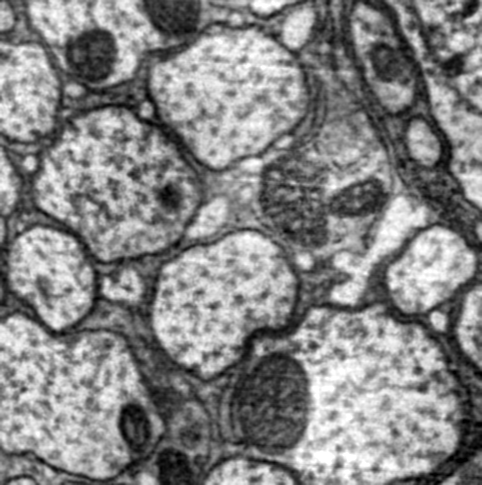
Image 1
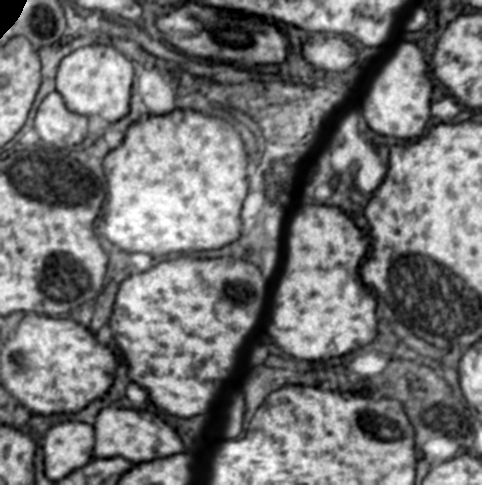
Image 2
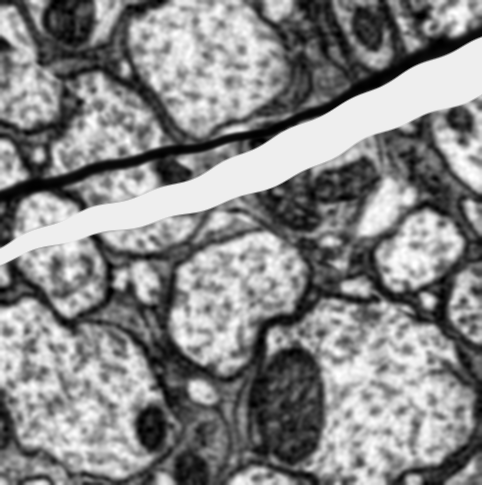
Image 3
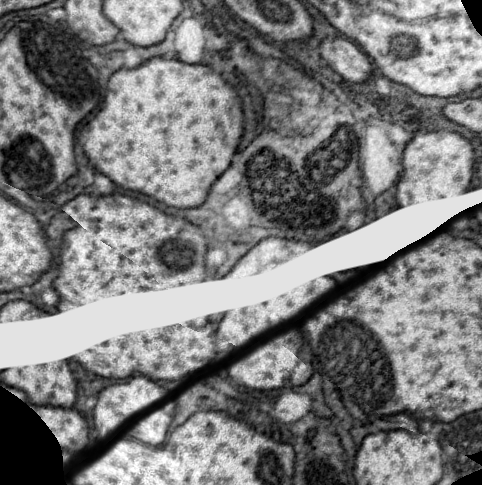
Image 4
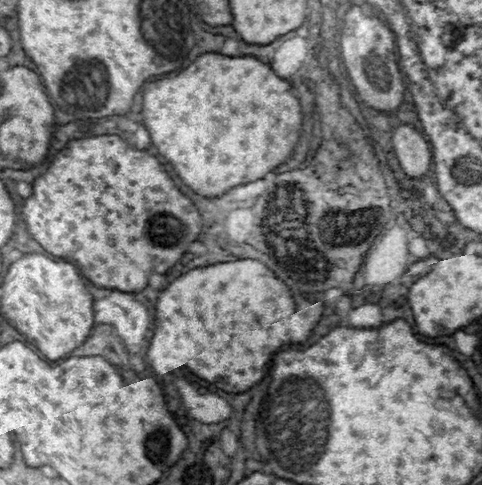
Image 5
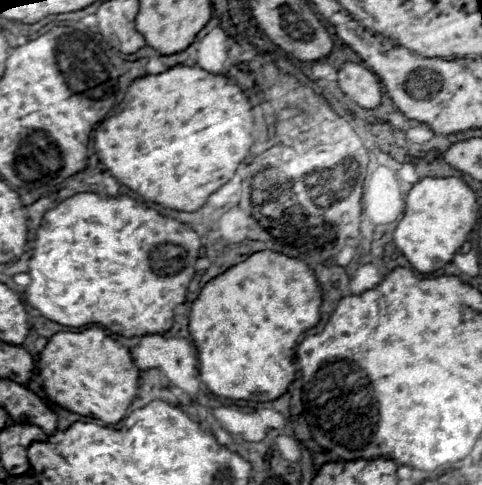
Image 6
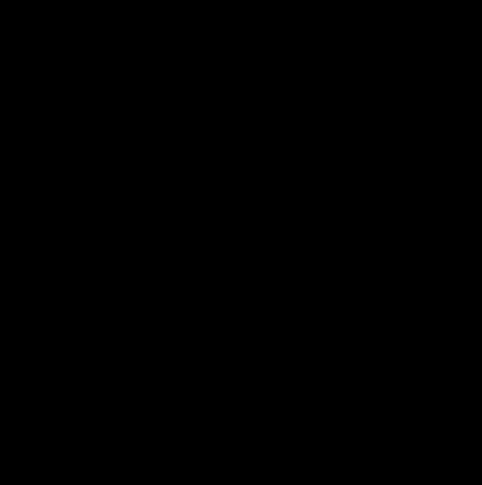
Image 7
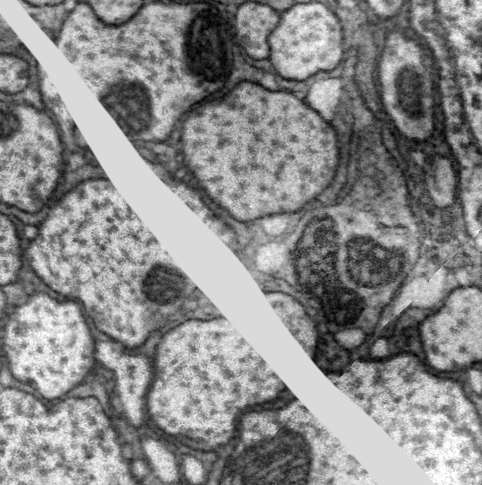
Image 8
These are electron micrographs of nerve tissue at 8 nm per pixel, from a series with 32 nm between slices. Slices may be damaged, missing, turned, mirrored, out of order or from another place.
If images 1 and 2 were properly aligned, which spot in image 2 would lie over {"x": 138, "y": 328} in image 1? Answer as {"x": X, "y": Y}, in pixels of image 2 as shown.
{"x": 289, "y": 366}

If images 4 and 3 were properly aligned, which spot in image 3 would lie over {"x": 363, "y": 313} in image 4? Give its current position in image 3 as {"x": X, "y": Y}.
{"x": 321, "y": 356}

